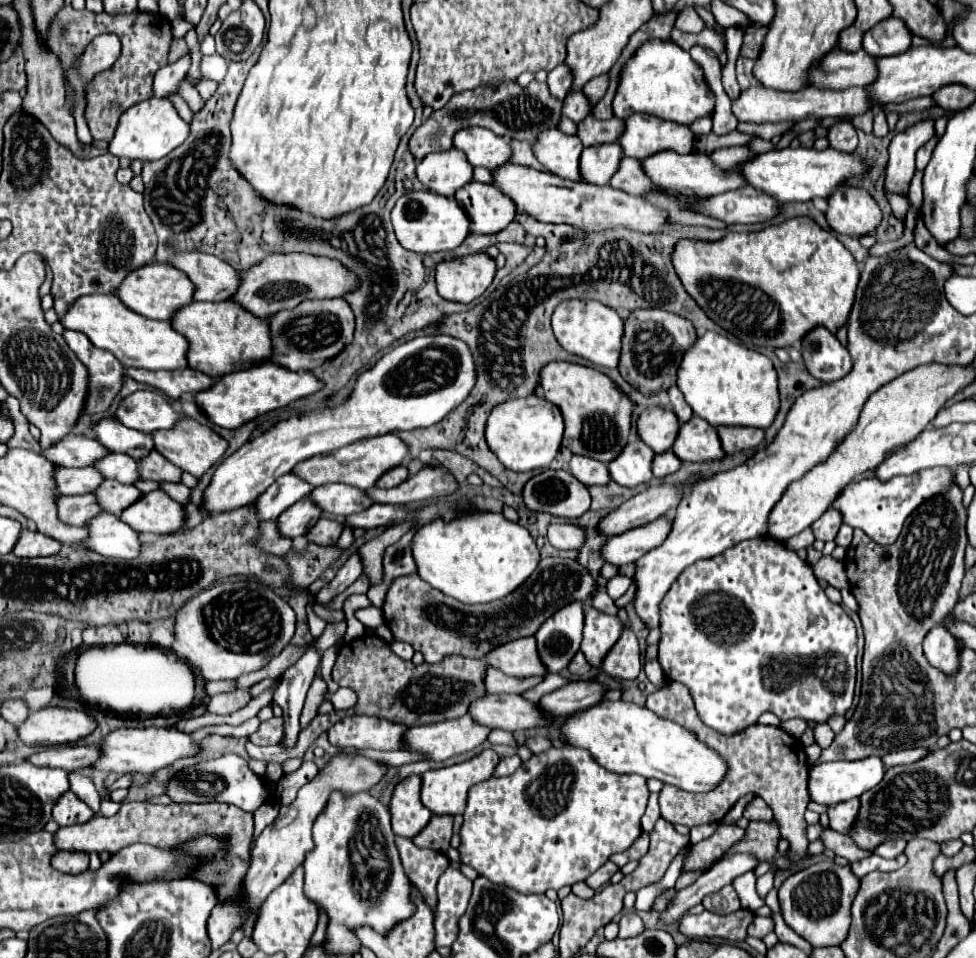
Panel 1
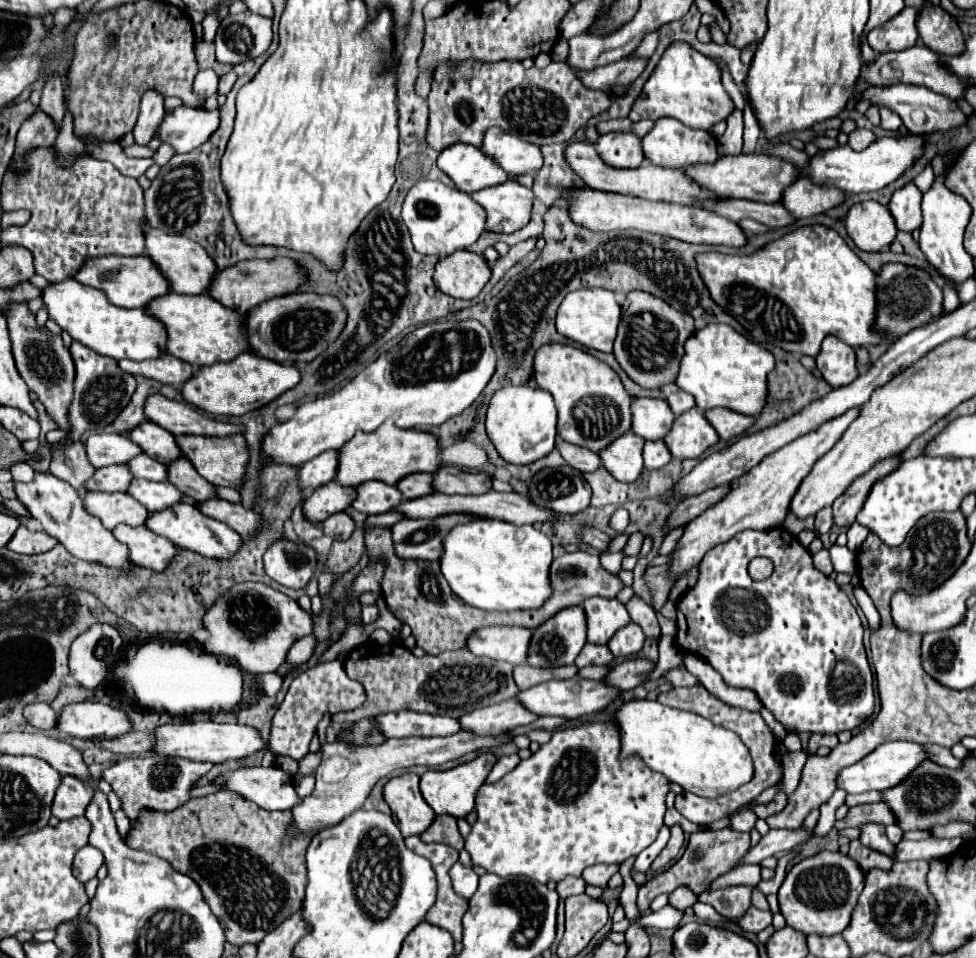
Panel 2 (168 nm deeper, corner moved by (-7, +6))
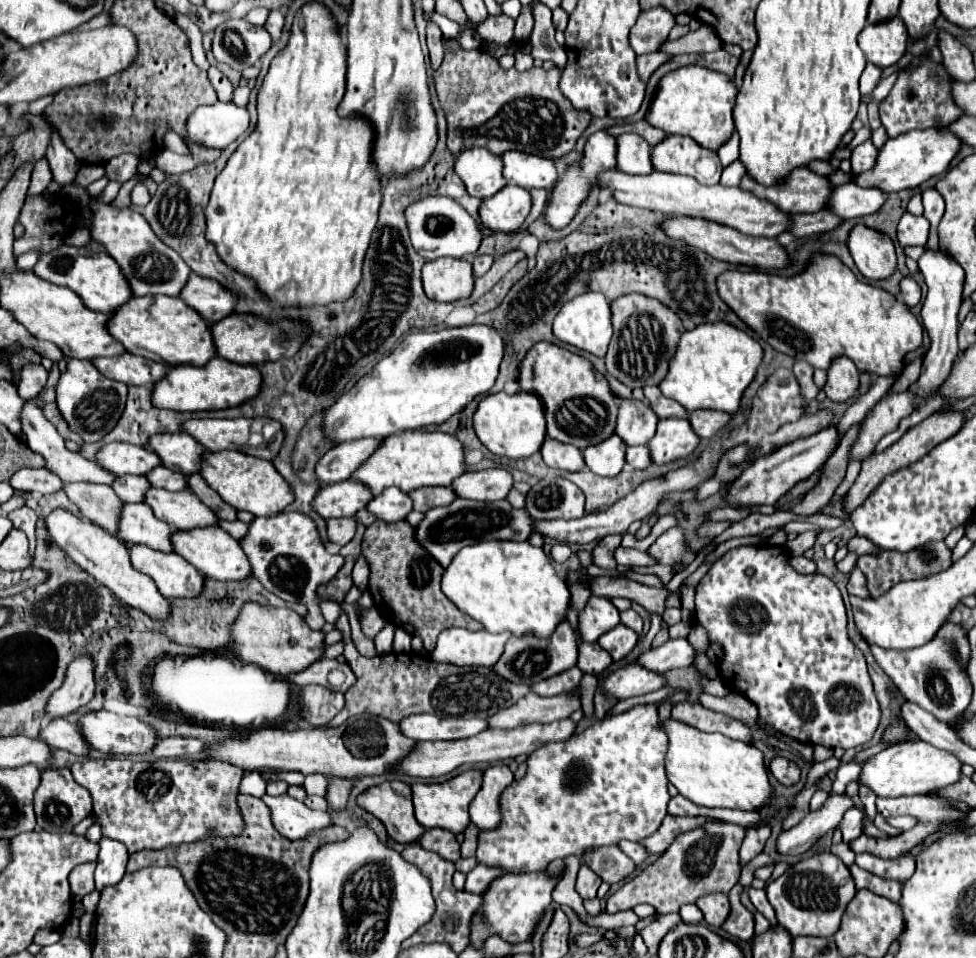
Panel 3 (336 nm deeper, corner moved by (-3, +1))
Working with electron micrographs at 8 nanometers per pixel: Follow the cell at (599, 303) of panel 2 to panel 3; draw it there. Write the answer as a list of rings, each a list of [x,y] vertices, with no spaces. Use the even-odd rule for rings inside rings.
[[[593,291],[567,301],[553,321],[553,333],[561,343],[573,345],[573,347],[587,351],[591,355],[597,355],[597,357],[605,357],[607,345],[611,339],[611,331],[613,331],[611,329],[611,307],[609,307],[605,295],[593,293]]]

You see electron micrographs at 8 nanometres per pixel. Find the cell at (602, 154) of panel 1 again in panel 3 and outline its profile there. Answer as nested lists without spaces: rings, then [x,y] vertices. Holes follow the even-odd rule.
[[[633,133],[617,137],[617,165],[615,169],[629,175],[647,175],[653,171],[651,147],[645,139]]]

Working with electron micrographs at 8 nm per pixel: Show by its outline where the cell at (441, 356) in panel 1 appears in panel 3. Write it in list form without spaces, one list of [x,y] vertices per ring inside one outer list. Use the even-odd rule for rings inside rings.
[[[487,325],[443,327],[439,331],[417,331],[407,335],[403,345],[383,357],[371,373],[361,377],[325,409],[321,429],[329,443],[337,447],[329,449],[317,461],[317,481],[327,485],[349,479],[357,465],[363,463],[387,435],[445,423],[463,411],[475,397],[485,395],[493,387],[501,359],[503,341],[499,333]],[[345,441],[349,443],[339,445]]]

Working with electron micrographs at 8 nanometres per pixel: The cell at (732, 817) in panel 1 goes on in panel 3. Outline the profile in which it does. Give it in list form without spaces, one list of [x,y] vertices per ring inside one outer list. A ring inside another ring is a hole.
[[[737,883],[731,891],[729,891],[729,899],[731,899],[731,913],[727,917],[727,921],[723,923],[723,929],[733,935],[733,937],[739,937],[743,941],[749,941],[753,937],[753,927],[755,927],[755,919],[753,919],[753,913],[747,911],[741,901],[739,901],[739,895],[743,893],[743,885]]]

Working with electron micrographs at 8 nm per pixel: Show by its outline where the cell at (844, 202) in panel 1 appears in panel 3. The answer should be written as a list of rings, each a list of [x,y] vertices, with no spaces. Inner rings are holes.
[[[855,225],[849,233],[847,247],[857,269],[867,279],[885,279],[897,267],[895,245],[889,235],[865,225]]]

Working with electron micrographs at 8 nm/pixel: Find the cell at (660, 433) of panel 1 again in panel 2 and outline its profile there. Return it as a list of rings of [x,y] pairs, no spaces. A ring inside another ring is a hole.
[[[635,398],[631,416],[631,430],[645,440],[663,440],[675,420],[669,404],[657,398]]]

